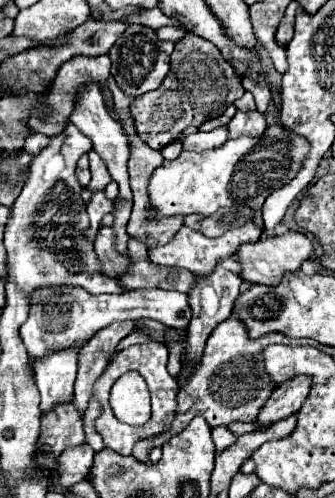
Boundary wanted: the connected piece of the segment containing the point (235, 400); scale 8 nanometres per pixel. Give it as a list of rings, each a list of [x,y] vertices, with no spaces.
[[[229,317],[209,335],[201,361],[189,365],[189,361],[185,361],[183,349],[181,373],[177,375],[177,381],[181,383],[177,395],[179,413],[173,429],[181,433],[197,415],[201,415],[209,427],[227,425],[229,421],[255,421],[261,405],[265,405],[269,393],[275,389],[275,385],[269,381],[269,375],[265,373],[265,365],[261,365],[261,349],[265,349],[265,345],[269,345],[269,337],[263,335],[259,339],[249,339],[243,323],[235,317]]]

